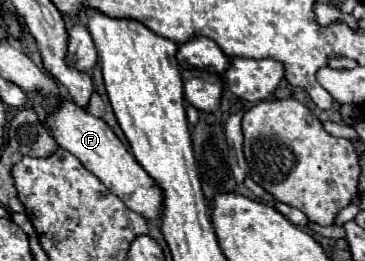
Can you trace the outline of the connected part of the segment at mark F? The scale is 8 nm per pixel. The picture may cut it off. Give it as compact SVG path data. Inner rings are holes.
M63 99L55 113L49 115L47 125L53 131L55 141L59 147L73 153L85 169L97 175L103 185L115 193L131 211L139 213L141 217L155 221L163 213L163 191L151 179L151 175L135 161L135 157L127 151L127 147L117 139L117 135L109 129L103 119L93 117L87 109L75 105L71 99Z

